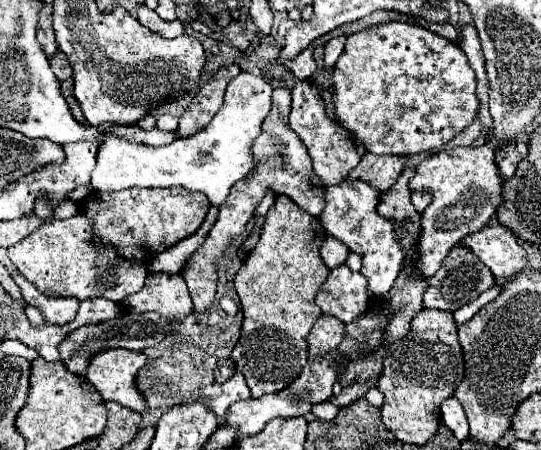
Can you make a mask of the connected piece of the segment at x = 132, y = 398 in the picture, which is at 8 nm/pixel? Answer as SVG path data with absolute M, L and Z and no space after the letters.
M128 349L100 351L100 353L96 353L96 357L92 357L88 371L86 371L86 379L96 387L96 391L102 395L104 401L116 401L132 411L144 413L148 407L146 407L142 393L136 389L136 383L134 383L134 377L144 363L146 363L144 353L136 353L136 351L128 351Z

